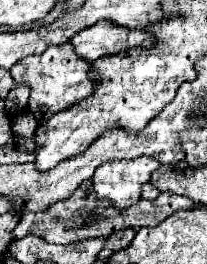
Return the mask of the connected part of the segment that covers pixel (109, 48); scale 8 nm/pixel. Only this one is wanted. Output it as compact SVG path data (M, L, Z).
M97 22L75 34L69 42L73 42L75 54L85 62L95 62L101 56L121 54L131 48L153 46L145 30L123 30L119 26L111 26L111 22Z

